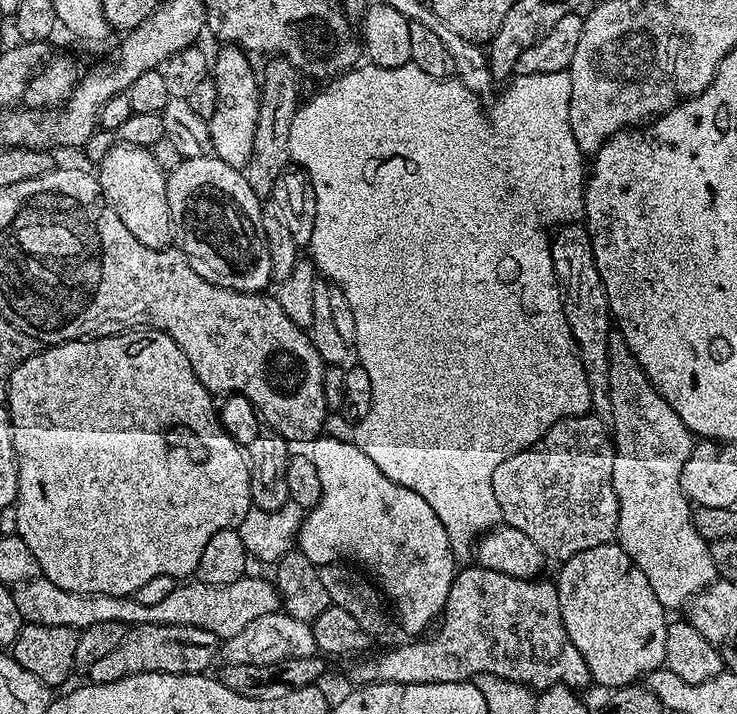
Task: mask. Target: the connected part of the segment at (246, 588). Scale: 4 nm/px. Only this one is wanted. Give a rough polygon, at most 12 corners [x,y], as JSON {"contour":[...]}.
{"contour":[[271,579],[180,582],[162,602],[12,588],[24,621],[77,630],[94,622],[185,624],[227,638],[281,611]]}

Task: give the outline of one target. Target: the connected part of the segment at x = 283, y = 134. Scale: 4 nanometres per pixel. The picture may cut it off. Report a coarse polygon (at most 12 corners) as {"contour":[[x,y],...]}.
{"contour":[[285,56],[262,68],[250,190],[271,197],[290,166],[301,73]]}

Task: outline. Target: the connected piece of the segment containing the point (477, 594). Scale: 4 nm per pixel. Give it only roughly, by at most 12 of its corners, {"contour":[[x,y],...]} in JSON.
{"contour":[[461,567],[436,636],[356,686],[478,674],[584,690],[551,579]]}

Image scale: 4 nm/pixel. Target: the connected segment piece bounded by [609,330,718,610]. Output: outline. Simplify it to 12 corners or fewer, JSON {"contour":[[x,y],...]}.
{"contour":[[609,334],[620,548],[666,610],[718,579],[694,437]]}

